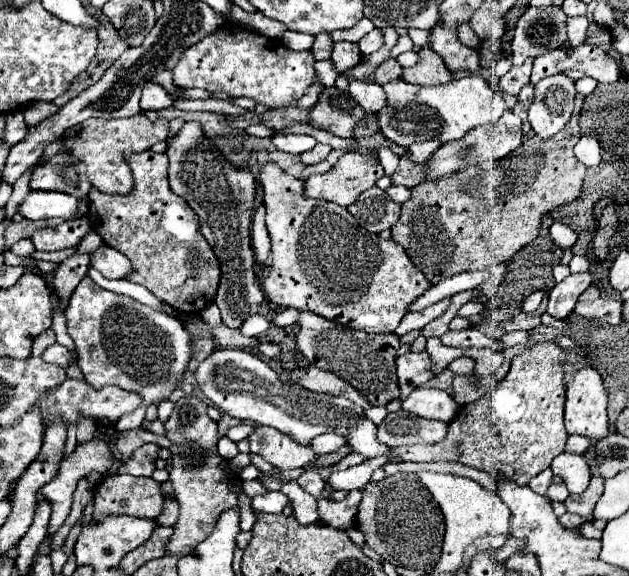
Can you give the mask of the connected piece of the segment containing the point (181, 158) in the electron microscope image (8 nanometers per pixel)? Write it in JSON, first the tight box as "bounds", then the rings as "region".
{"bounds":[165,122,265,328],"region":[[[185,122],[185,128],[169,140],[165,154],[169,156],[171,190],[195,210],[201,222],[201,234],[211,244],[221,264],[221,282],[215,296],[221,320],[229,328],[239,328],[245,318],[257,314],[259,304],[265,300],[253,274],[255,252],[251,248],[251,218],[255,202],[255,176],[249,168],[237,168],[231,164],[213,146],[213,140],[203,134],[199,122]]]}

